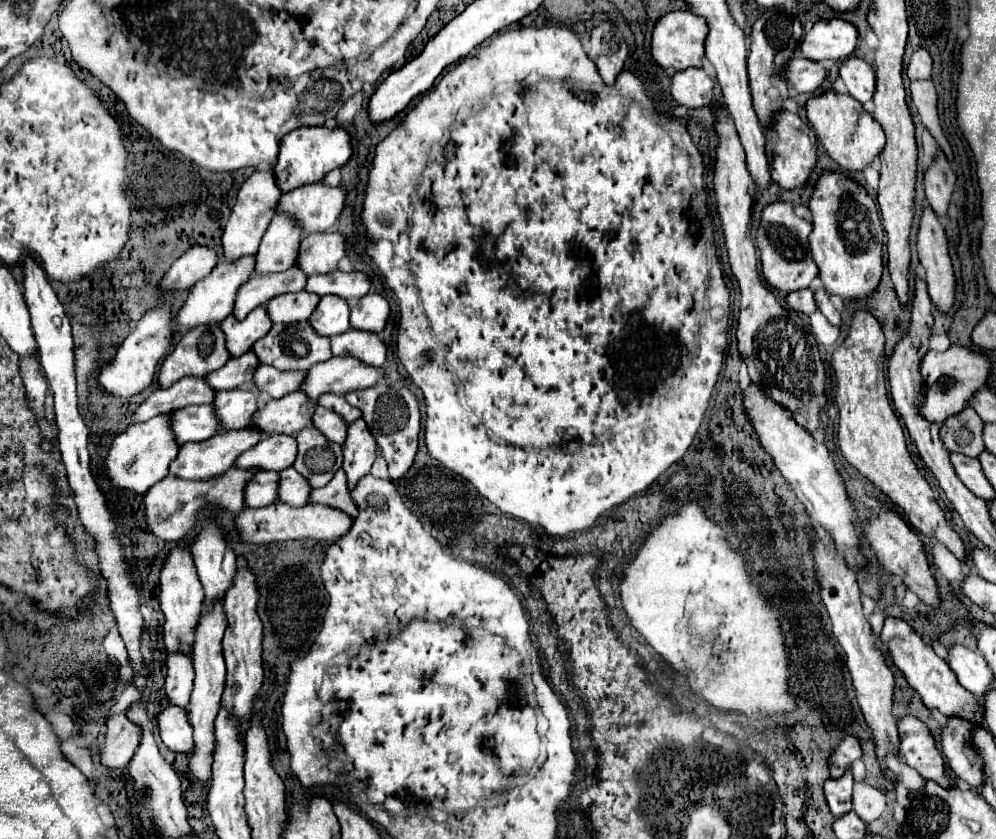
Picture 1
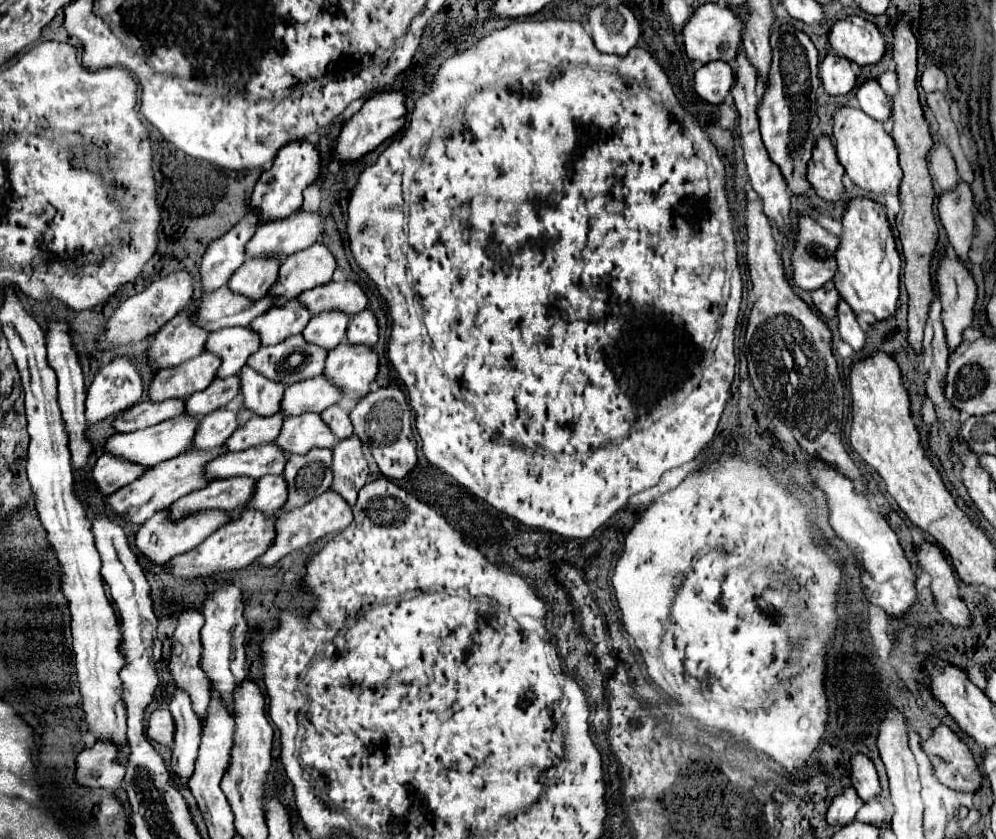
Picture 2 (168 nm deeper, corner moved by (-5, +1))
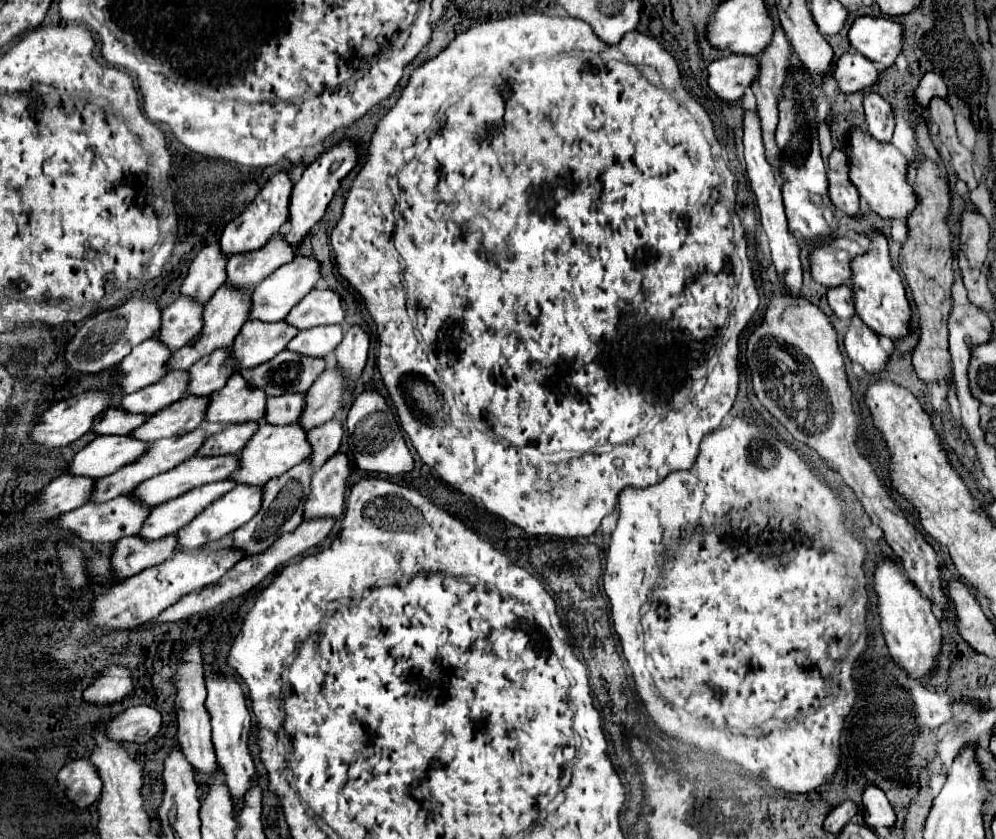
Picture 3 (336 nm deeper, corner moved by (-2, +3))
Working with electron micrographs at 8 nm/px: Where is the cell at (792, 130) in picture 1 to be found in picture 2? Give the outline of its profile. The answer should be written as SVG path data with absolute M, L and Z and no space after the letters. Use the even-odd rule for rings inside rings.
M821 136L817 140L807 174L809 174L809 182L813 184L813 190L817 196L821 196L829 202L841 200L841 196L845 192L845 186L843 186L845 170L837 160L831 138Z

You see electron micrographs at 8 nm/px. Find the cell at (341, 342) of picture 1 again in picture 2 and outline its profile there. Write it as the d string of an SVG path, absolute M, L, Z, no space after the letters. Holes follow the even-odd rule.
M341 344L329 350L323 374L349 398L359 400L369 392L369 384L379 370L377 354L367 346Z

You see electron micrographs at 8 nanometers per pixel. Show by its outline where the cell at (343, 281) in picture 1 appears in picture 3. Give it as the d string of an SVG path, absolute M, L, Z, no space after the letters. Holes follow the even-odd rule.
M312 288L286 316L286 322L298 330L314 328L322 324L342 324L346 310L342 306L342 296L334 290Z

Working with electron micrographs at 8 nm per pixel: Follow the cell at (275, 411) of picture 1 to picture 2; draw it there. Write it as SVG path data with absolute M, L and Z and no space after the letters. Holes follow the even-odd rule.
M277 412L275 416L263 418L263 416L253 416L247 420L245 426L237 428L233 432L231 438L225 440L225 450L227 452L241 452L259 444L271 444L279 430L281 430L281 422L285 420L285 416L281 412Z

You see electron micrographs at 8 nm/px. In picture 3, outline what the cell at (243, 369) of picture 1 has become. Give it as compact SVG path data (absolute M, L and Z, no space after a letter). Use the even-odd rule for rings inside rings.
M184 396L182 400L176 400L174 404L164 408L162 412L150 416L150 420L140 428L136 428L132 436L138 436L140 440L146 442L182 436L204 422L208 404L210 396Z

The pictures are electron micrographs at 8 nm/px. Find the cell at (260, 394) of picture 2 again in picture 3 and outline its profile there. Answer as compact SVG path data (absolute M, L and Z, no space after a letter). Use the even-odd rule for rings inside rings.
M232 374L226 386L218 392L212 392L210 406L206 412L208 422L262 422L266 414L266 394L250 386L242 374Z

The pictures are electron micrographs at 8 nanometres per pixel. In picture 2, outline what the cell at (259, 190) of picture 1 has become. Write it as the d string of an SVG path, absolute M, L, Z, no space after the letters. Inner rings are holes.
M249 210L237 226L233 226L225 236L221 236L219 240L213 240L207 246L199 266L203 292L213 292L225 286L231 274L243 264L245 244L255 234L257 220L259 220L259 214Z

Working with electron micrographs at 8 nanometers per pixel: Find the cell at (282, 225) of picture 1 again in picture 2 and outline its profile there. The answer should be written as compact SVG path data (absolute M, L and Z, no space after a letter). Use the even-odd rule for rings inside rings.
M249 258L233 272L227 288L249 300L261 300L277 280L277 270L279 262L275 258Z

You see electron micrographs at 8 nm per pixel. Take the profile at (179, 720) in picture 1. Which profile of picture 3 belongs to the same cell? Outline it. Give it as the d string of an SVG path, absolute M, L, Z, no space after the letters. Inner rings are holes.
M134 706L108 722L106 734L120 742L146 744L160 734L162 714L150 706Z

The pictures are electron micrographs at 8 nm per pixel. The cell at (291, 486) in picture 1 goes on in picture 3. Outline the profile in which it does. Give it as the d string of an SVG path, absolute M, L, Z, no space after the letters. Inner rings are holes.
M238 484L238 486L236 486L232 492L228 492L224 498L216 500L216 502L210 504L204 512L200 512L190 524L186 524L186 528L178 530L178 532L176 532L178 544L180 544L182 548L194 550L194 548L200 548L200 546L208 544L208 542L220 540L222 536L234 532L236 528L240 528L242 524L250 522L250 520L258 514L258 510L260 510L260 506L262 506L262 496L264 496L262 492L264 492L264 486Z

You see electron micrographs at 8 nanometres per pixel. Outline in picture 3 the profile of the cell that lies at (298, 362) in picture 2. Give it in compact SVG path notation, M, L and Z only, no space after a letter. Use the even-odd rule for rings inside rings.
M284 350L272 360L246 368L240 374L250 386L262 388L268 396L282 396L288 392L306 392L324 368L324 358L310 358Z

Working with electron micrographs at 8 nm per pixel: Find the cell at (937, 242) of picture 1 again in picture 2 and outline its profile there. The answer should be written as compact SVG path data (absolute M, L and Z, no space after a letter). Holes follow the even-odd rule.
M941 260L937 272L937 284L941 290L941 320L947 334L949 350L953 352L961 340L963 332L971 326L975 318L977 286L971 272L961 260Z

